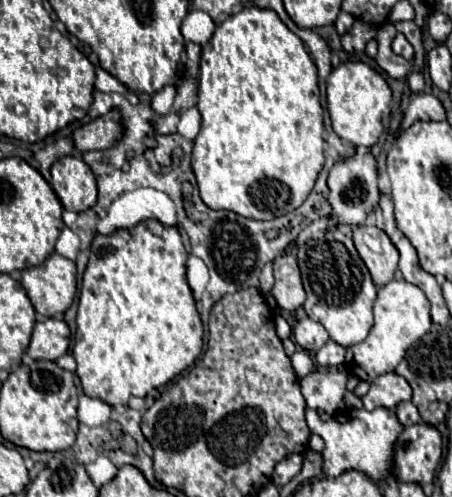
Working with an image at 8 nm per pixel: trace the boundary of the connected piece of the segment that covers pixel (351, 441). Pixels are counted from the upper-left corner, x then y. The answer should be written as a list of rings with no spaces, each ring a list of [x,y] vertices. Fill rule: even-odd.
[[[346,408],[344,412],[332,416],[328,422],[322,422],[314,410],[306,410],[306,422],[310,430],[322,436],[326,444],[322,452],[322,470],[326,476],[340,476],[346,470],[360,470],[372,480],[380,478],[380,474],[388,470],[388,454],[392,454],[392,442],[396,442],[402,430],[396,414],[384,408],[376,408],[372,412],[364,408]]]

